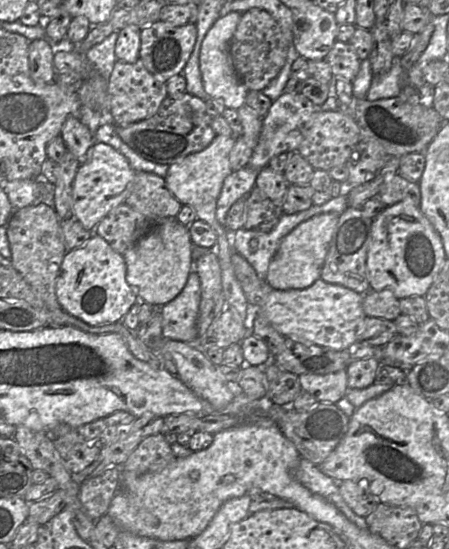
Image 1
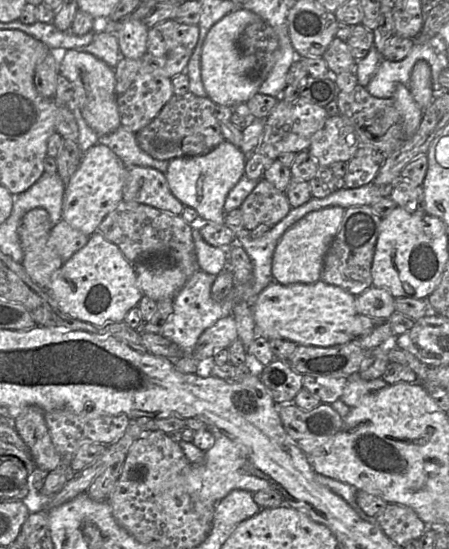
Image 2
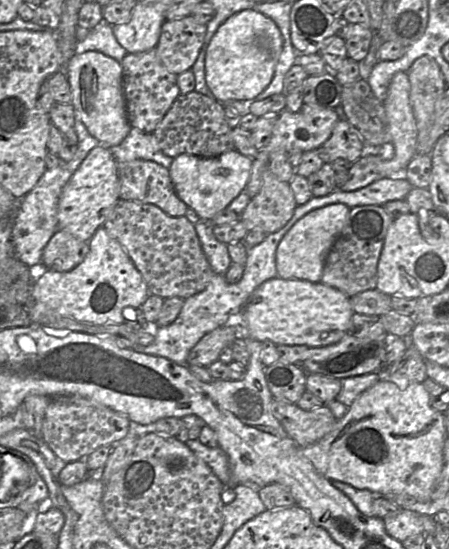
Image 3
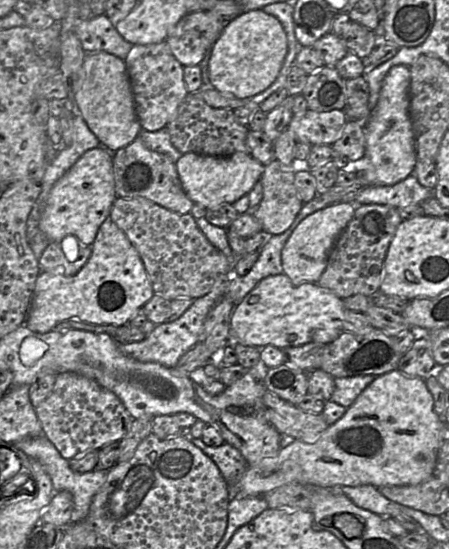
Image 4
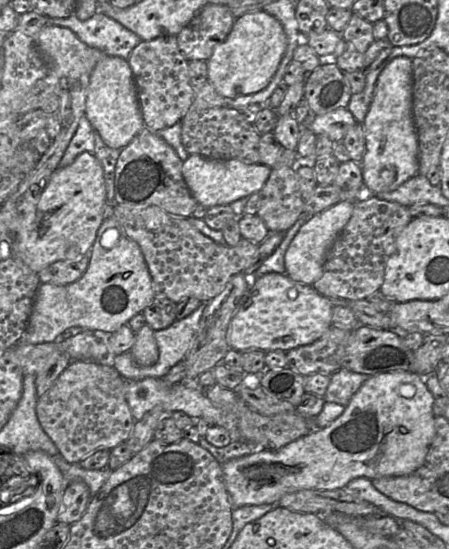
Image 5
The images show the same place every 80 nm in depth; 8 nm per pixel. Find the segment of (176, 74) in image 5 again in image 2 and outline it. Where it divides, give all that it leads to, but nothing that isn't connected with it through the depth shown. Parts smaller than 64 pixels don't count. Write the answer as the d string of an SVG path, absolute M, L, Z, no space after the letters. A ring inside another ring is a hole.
M149 54L138 59L123 58L114 71L115 95L121 125L136 133L148 125L174 95L171 78L162 73Z

